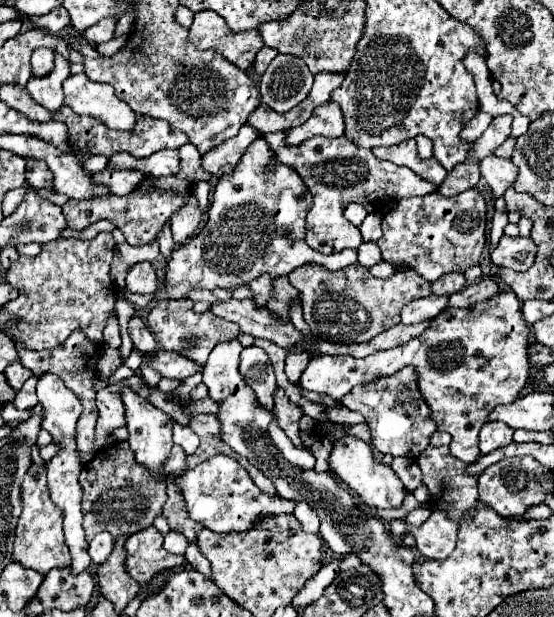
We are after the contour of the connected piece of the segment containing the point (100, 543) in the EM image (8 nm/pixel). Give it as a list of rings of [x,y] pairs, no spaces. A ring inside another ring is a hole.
[[[102,531],[102,533],[98,533],[98,535],[90,541],[88,553],[90,553],[92,561],[94,561],[96,565],[100,565],[100,563],[106,561],[106,557],[112,553],[112,549],[114,549],[114,537],[112,537],[110,533]]]

